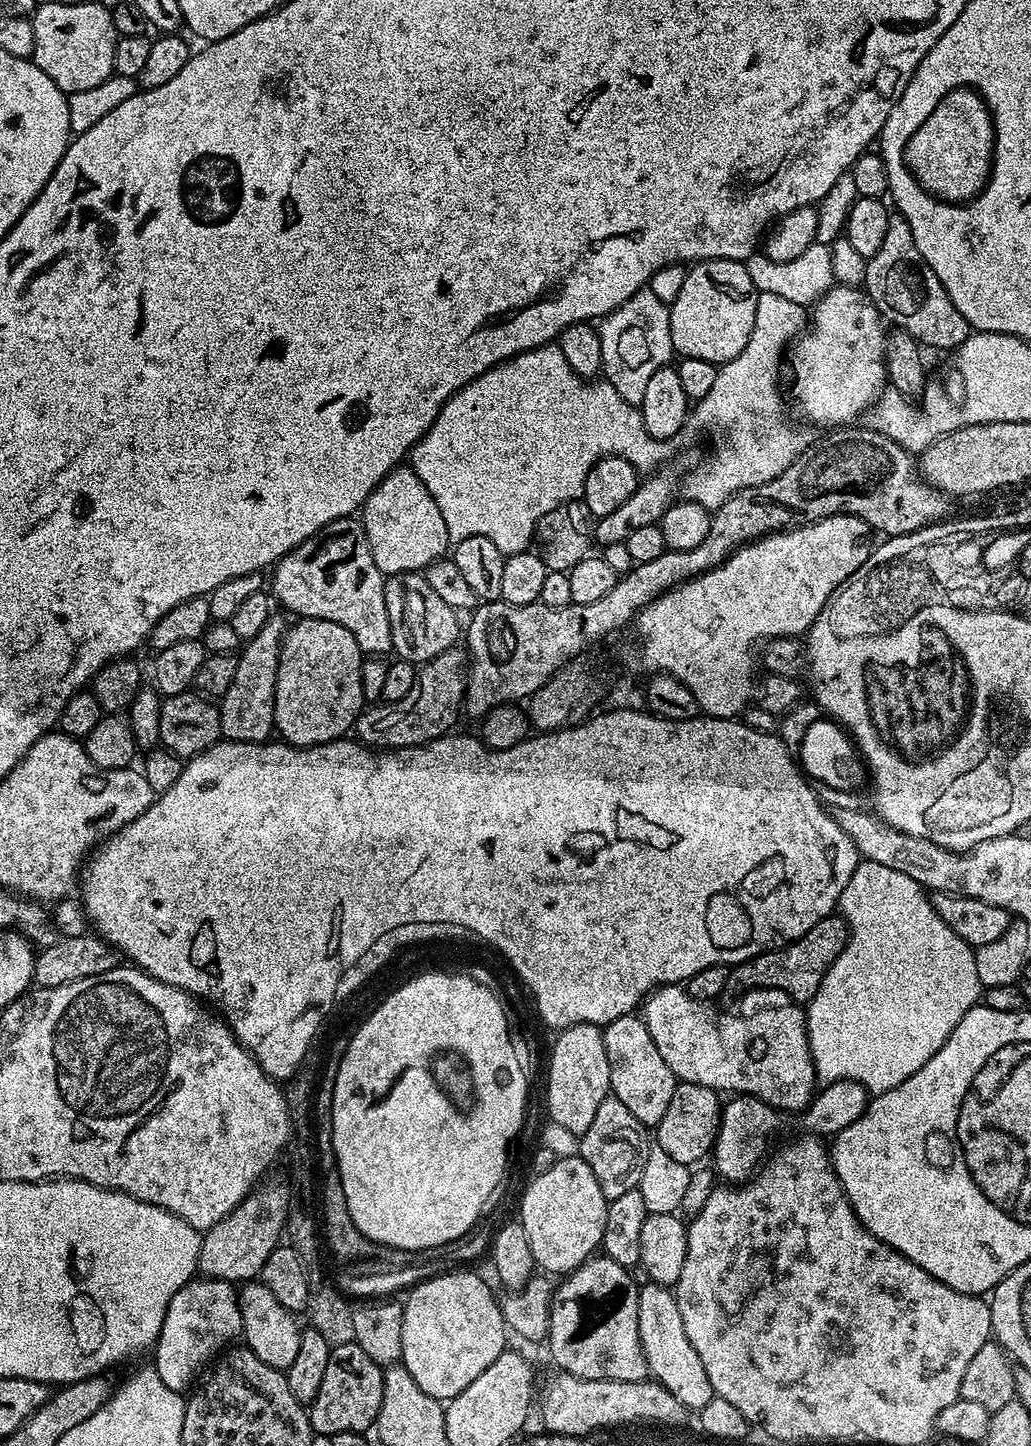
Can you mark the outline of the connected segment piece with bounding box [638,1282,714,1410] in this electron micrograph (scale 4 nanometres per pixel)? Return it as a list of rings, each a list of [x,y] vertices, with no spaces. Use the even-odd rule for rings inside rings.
[[[640,1284],[638,1338],[642,1342],[642,1354],[648,1363],[651,1379],[670,1390],[685,1409],[698,1410],[712,1400],[714,1393],[710,1378],[706,1378],[706,1369],[702,1367],[702,1358],[698,1358],[698,1350],[694,1350],[694,1346],[690,1346],[690,1338],[686,1338],[686,1326],[682,1326],[676,1294],[669,1285]]]

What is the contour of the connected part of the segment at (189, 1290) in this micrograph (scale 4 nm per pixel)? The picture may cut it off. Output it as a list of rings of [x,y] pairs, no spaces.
[[[193,1278],[180,1287],[174,1298],[170,1298],[162,1330],[154,1345],[154,1370],[170,1390],[183,1393],[184,1388],[193,1387],[192,1379],[205,1371],[204,1363],[227,1349],[235,1341],[232,1339],[235,1336],[237,1339],[243,1331],[237,1285],[230,1280]]]

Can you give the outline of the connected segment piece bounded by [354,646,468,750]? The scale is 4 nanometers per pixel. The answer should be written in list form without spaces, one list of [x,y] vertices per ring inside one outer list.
[[[454,646],[438,658],[419,665],[414,686],[410,686],[410,694],[393,704],[377,703],[375,706],[365,707],[354,725],[354,736],[359,743],[373,750],[391,750],[393,748],[416,748],[420,744],[429,744],[439,736],[451,733],[456,719],[462,716],[464,707],[464,691],[468,685],[468,654],[463,647]]]

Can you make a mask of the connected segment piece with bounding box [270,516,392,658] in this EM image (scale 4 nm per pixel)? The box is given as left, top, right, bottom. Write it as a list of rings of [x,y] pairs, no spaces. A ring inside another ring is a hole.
[[[343,516],[306,538],[294,550],[281,556],[271,569],[270,592],[275,603],[285,608],[285,613],[293,612],[293,617],[306,620],[325,620],[338,622],[354,634],[361,653],[380,658],[392,652],[392,635],[390,634],[390,614],[386,614],[386,594],[384,593],[385,576],[374,566],[374,554],[370,554],[370,542],[366,530],[359,519]]]

